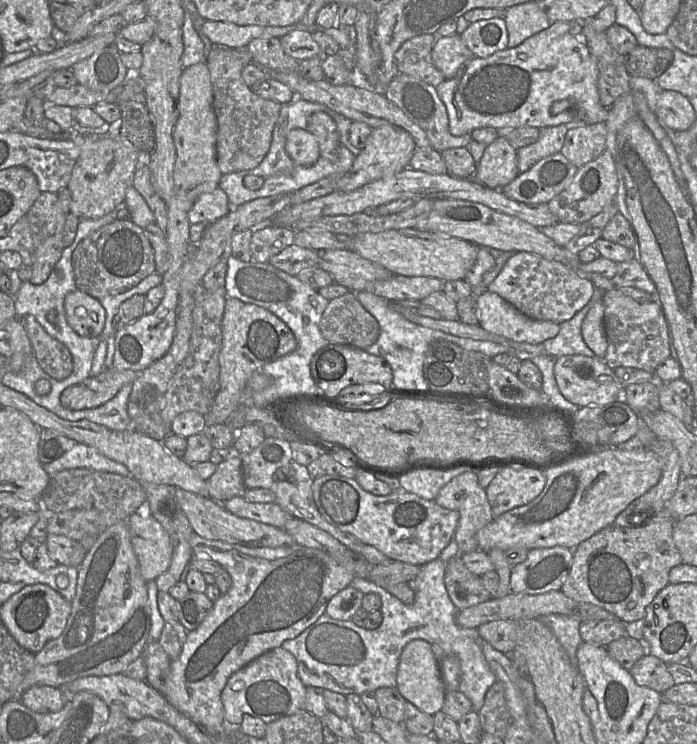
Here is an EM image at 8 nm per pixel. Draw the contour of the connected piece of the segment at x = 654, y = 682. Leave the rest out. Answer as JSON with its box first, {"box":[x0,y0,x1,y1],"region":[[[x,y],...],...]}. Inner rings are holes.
{"box":[629,653,675,693],"region":[[[649,653],[637,661],[629,672],[639,686],[651,688],[659,693],[675,684],[668,671],[668,665]]]}

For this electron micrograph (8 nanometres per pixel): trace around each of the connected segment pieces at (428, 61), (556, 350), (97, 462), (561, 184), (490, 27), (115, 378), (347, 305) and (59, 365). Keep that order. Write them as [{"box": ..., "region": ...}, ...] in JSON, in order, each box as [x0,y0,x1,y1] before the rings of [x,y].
[{"box":[395,34,445,88],"region":[[[423,34],[405,41],[395,53],[399,73],[415,76],[435,88],[445,79],[433,65],[431,52],[435,35]]]},{"box":[543,288,606,358],"region":[[[595,288],[589,302],[579,310],[571,319],[562,322],[558,334],[551,339],[545,340],[543,346],[549,355],[558,358],[564,355],[585,355],[598,358],[586,345],[581,334],[581,324],[589,309],[597,302],[603,301],[606,291]]]},{"box":[43,442,131,477],"region":[[[75,442],[72,448],[58,459],[44,464],[43,468],[50,477],[61,470],[71,468],[88,468],[122,476],[131,476],[125,465],[109,459],[94,447],[78,442]]]},{"box":[501,152,578,204],"region":[[[560,152],[544,157],[534,163],[527,171],[519,173],[501,191],[507,197],[525,204],[547,204],[561,193],[573,180],[578,167]]]},{"box":[460,18,508,58],"region":[[[503,18],[470,23],[460,36],[474,57],[486,58],[508,48],[508,31]]]},{"box":[60,369,140,410],"region":[[[106,369],[84,381],[69,386],[60,395],[60,403],[71,410],[96,408],[112,399],[123,386],[132,384],[140,372]]]},{"box":[319,292,378,350],"region":[[[348,292],[329,300],[319,323],[321,334],[329,344],[365,350],[378,340],[378,321],[359,302],[357,293]]]},{"box":[22,315,73,380],"region":[[[33,315],[24,317],[22,323],[31,342],[33,354],[43,371],[56,380],[67,378],[73,370],[69,349],[52,338]]]}]

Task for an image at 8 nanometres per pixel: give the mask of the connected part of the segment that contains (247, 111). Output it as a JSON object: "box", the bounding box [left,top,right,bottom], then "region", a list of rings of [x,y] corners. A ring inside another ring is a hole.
{"box":[206,45,282,174],"region":[[[215,45],[206,64],[213,87],[213,108],[217,118],[217,164],[222,174],[257,167],[268,153],[274,126],[282,104],[253,93],[242,78],[243,68],[252,62],[247,47],[229,48]]]}

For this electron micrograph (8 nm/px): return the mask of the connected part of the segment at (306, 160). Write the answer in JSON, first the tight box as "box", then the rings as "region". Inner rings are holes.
{"box":[285,129,320,166],"region":[[[292,129],[286,138],[285,150],[293,162],[301,166],[312,166],[320,157],[317,140],[307,129]]]}

